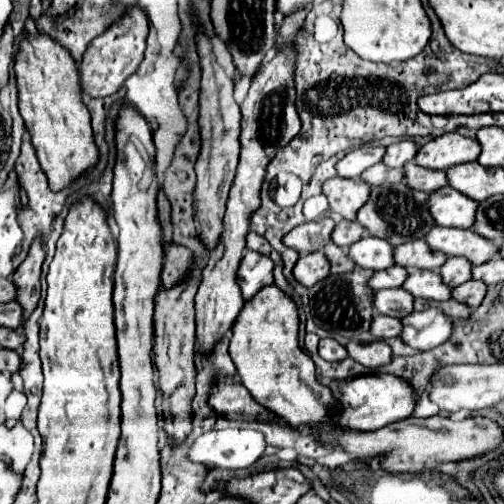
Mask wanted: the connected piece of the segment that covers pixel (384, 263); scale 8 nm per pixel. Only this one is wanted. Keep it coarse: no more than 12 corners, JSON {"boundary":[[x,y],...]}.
{"boundary":[[361,237],[347,251],[363,269],[381,271],[393,261],[385,239]]}

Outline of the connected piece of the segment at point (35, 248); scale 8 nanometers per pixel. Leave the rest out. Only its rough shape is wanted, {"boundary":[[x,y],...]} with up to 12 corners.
{"boundary":[[35,241],[13,273],[23,321],[31,317],[41,293],[45,245]]}

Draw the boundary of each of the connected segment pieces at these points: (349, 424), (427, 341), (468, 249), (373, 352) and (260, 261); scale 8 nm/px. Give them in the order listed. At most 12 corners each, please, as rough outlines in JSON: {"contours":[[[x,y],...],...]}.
{"contours":[[[397,375],[329,385],[339,427],[375,431],[411,417],[417,391]],[[435,307],[403,317],[399,339],[417,351],[445,343],[453,323]],[[433,227],[429,249],[481,265],[497,245],[471,229]],[[385,341],[347,343],[353,361],[383,367],[391,361]],[[247,251],[237,271],[249,301],[273,283],[273,261]]]}

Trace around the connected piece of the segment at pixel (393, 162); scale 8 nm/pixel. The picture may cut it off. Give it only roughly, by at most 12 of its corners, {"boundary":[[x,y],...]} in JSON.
{"boundary":[[399,141],[385,149],[387,167],[403,167],[417,153],[413,141]]}

